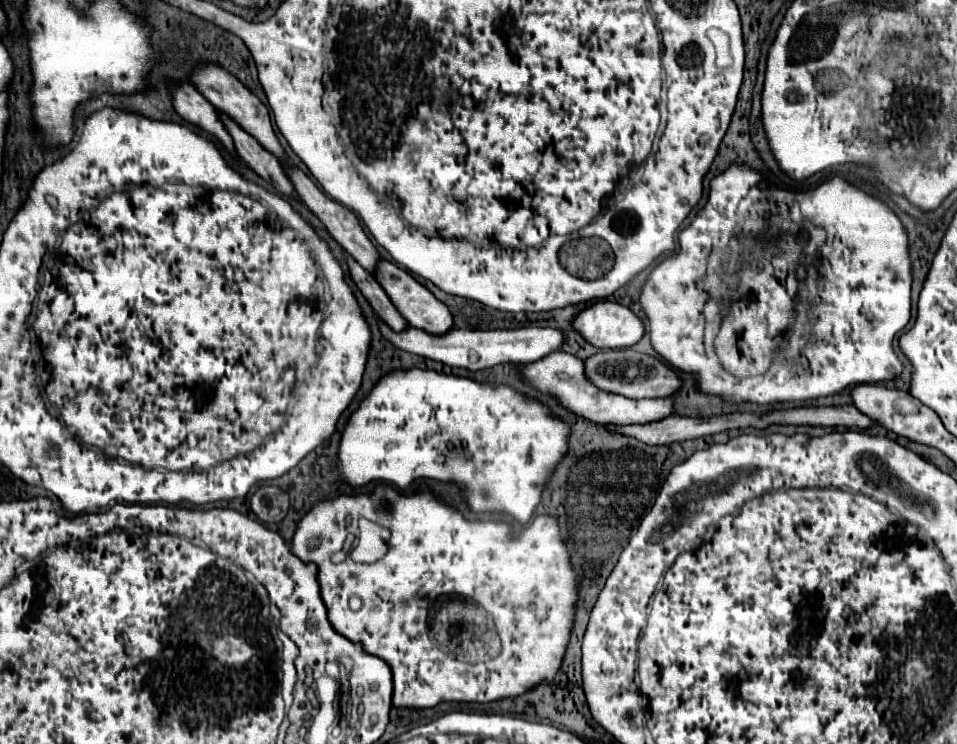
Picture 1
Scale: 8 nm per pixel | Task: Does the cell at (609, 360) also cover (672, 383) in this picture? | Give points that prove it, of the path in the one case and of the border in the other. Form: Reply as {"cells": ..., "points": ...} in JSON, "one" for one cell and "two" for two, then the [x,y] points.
{"cells":"one","points":[[630,390]]}

